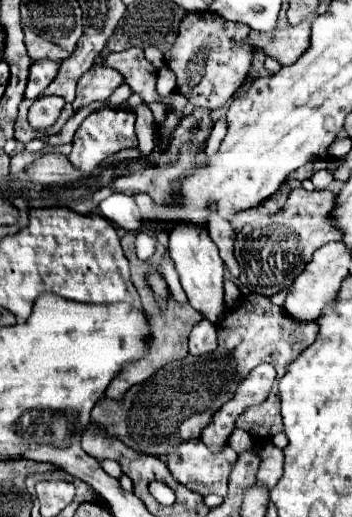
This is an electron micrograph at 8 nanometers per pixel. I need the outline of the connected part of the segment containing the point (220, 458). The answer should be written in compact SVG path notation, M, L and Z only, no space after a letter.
M187 439L187 441L181 441L165 461L167 461L169 471L181 485L185 485L191 491L197 491L201 495L217 493L223 497L227 493L227 479L233 469L233 463L237 461L237 453L233 451L233 447L229 443L221 451L215 453L209 447L205 447L205 443L201 443L201 439Z

